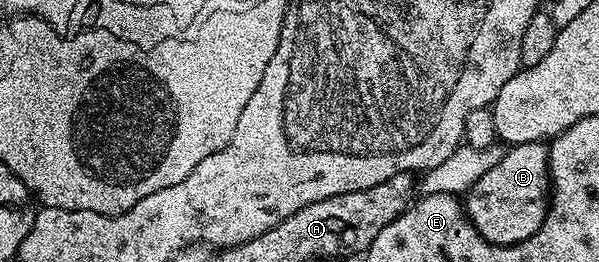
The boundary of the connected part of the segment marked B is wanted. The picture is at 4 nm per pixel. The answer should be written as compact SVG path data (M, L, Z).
M542 141L522 143L511 146L507 151L497 156L496 162L488 166L488 170L480 174L478 183L468 185L468 198L463 198L462 204L466 216L472 226L492 245L517 245L520 241L530 239L542 227L548 214L550 200L550 178L548 175L548 145Z

